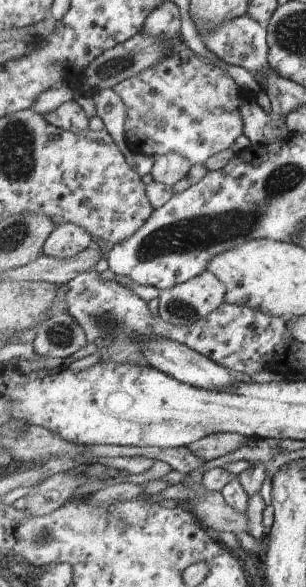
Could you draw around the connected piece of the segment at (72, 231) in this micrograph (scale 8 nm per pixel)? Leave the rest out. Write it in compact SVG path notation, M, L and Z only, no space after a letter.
M78 224L57 225L52 236L46 240L43 252L56 258L67 259L79 255L95 244L92 234Z

